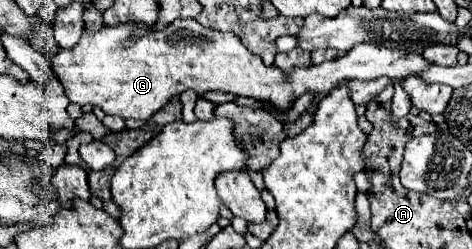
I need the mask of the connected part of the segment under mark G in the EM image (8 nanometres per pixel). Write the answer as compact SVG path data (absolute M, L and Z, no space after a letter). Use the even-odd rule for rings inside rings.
M130 19L118 26L105 25L100 33L94 35L84 31L74 49L60 51L50 59L56 77L62 81L66 97L72 103L98 105L108 115L148 121L172 97L192 89L198 95L222 91L268 101L278 109L290 109L304 93L328 95L334 87L352 79L376 79L382 75L388 75L390 79L408 77L420 73L428 65L422 55L362 43L334 61L282 71L276 65L264 65L264 61L248 51L234 33L206 29L194 19L176 19L166 29L148 30L146 35L132 39L136 26L145 25ZM133 40L132 47L124 49L124 43Z

